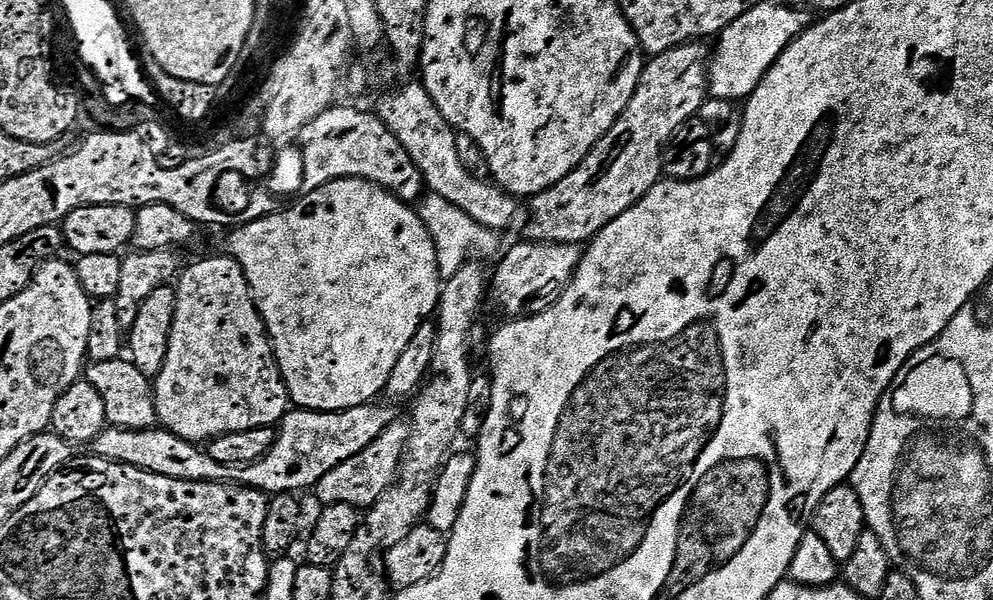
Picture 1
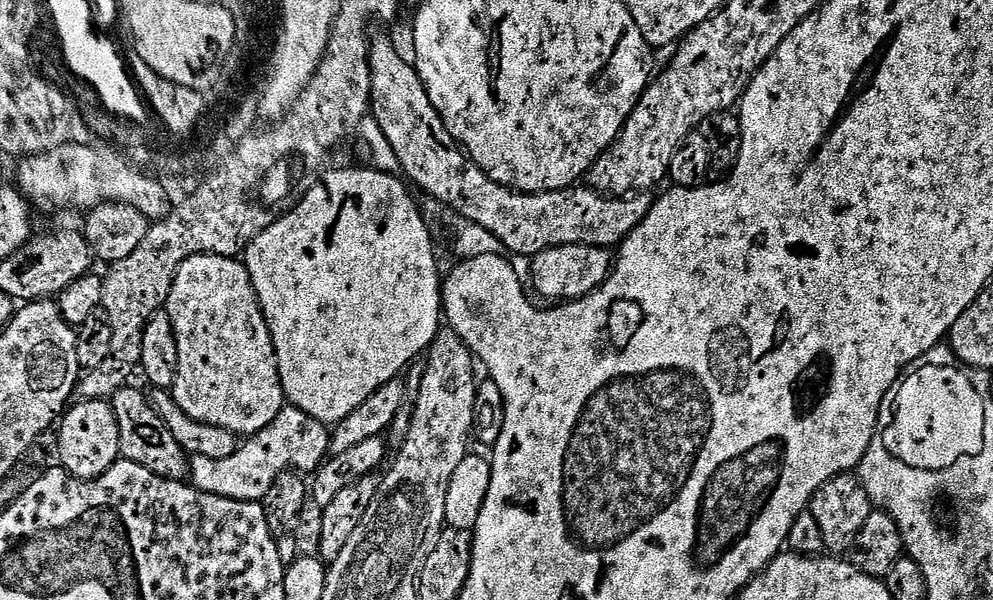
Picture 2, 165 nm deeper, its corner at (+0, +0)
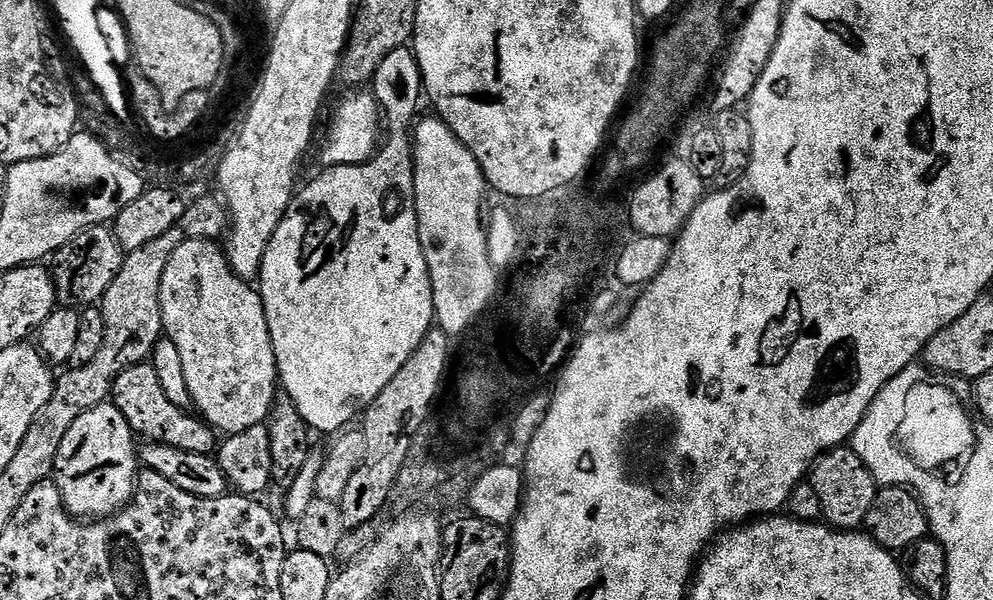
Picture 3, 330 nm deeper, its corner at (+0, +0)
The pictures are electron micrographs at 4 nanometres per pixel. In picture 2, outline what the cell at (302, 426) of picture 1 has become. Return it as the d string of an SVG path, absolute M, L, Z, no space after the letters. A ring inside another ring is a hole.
M285 406L262 431L241 439L234 452L226 458L191 457L190 480L203 492L260 502L278 473L289 466L296 470L315 469L325 459L329 448L330 432L321 420L307 416L300 408Z

